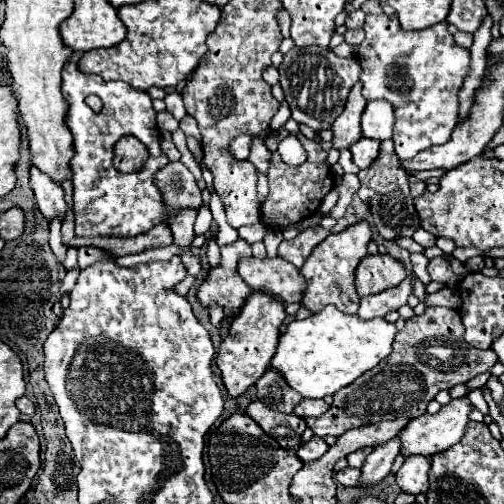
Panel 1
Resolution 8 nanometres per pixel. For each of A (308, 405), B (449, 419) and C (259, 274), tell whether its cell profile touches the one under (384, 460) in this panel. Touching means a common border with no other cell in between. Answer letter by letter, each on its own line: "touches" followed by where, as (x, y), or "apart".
A: apart
B: touches (400, 443)
C: apart

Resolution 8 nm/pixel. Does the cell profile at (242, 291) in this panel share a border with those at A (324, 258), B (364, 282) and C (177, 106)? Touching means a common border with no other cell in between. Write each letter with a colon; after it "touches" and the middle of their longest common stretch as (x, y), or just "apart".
A: apart
B: apart
C: apart

